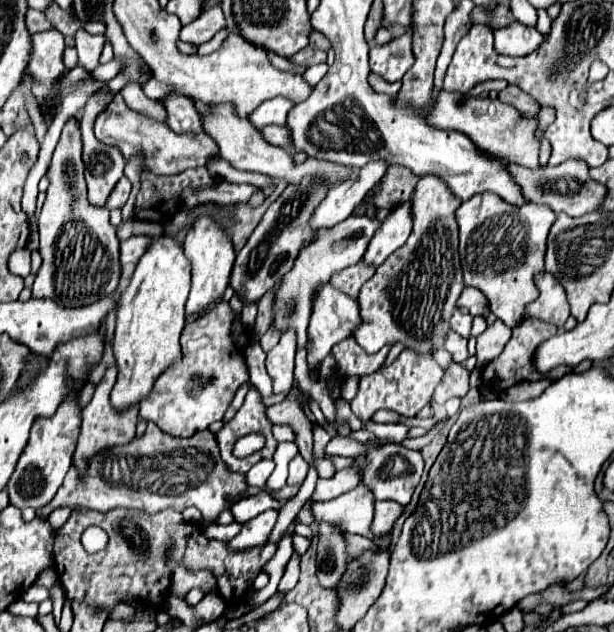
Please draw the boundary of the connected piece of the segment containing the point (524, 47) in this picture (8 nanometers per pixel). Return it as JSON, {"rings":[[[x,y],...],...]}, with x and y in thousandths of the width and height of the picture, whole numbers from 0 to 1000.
{"rings":[[[840,30],[831,40],[805,49],[805,74],[818,87],[847,90],[866,84],[879,68],[883,68],[883,52],[873,43],[850,40]]]}

